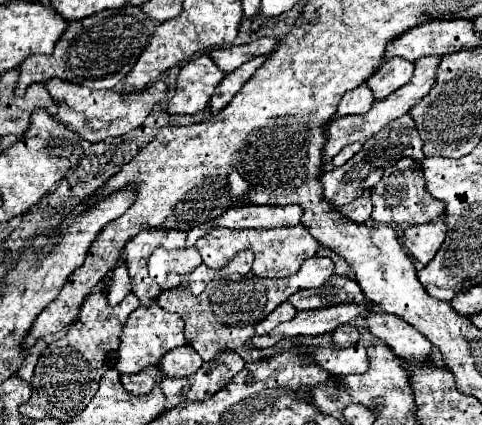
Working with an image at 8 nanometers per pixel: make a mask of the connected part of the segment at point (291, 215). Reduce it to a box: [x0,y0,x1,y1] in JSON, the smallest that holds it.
[186,204,304,246]

